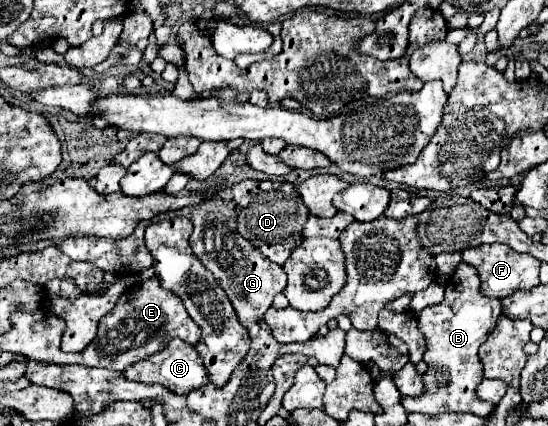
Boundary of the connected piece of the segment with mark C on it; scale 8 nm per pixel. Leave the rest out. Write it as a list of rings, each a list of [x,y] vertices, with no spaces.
[[[174,339],[168,343],[168,347],[152,357],[148,357],[148,361],[140,361],[140,363],[134,363],[132,367],[128,367],[124,371],[124,375],[130,379],[130,381],[140,381],[140,383],[160,383],[164,387],[168,387],[170,391],[178,393],[178,395],[184,395],[184,393],[190,393],[192,389],[200,389],[208,383],[208,375],[206,375],[206,369],[204,369],[204,363],[200,361],[200,355],[196,353],[196,349],[180,339]]]

